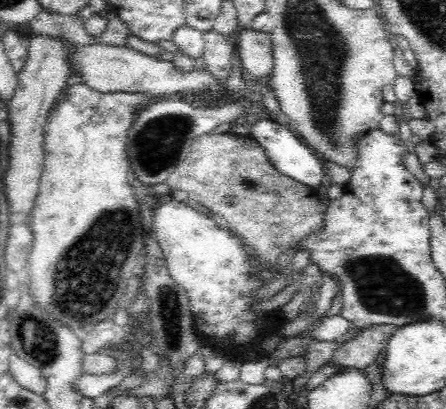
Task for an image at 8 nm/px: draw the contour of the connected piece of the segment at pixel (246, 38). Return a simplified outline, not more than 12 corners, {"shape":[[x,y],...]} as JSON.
{"shape":[[239,31],[241,67],[256,77],[273,72],[268,33]]}

